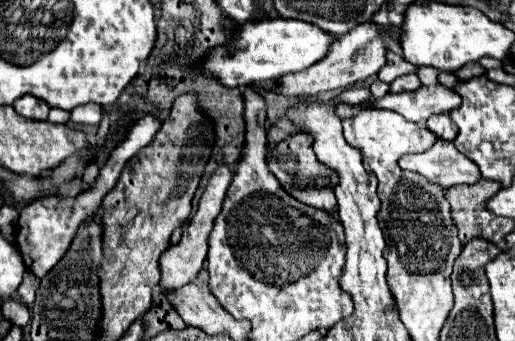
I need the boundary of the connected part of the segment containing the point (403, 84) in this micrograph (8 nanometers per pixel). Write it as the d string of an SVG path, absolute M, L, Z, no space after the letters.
M405 74L405 76L399 76L397 80L391 82L391 88L389 88L389 94L391 92L407 92L407 90L417 90L421 86L417 74Z

